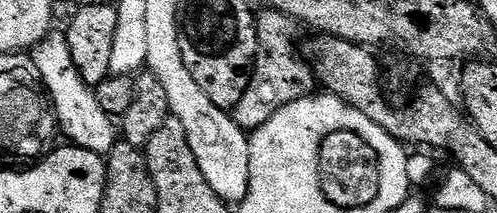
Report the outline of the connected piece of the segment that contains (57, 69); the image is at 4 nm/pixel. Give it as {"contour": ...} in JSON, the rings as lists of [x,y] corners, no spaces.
{"contour":[[[51,30],[42,39],[41,44],[32,49],[36,62],[36,70],[40,70],[40,78],[44,82],[50,100],[53,102],[57,127],[75,147],[92,150],[101,156],[109,155],[118,142],[118,130],[113,120],[96,101],[93,87],[80,78],[76,70],[76,62],[72,61],[72,50],[68,50],[66,33],[62,30]]]}

